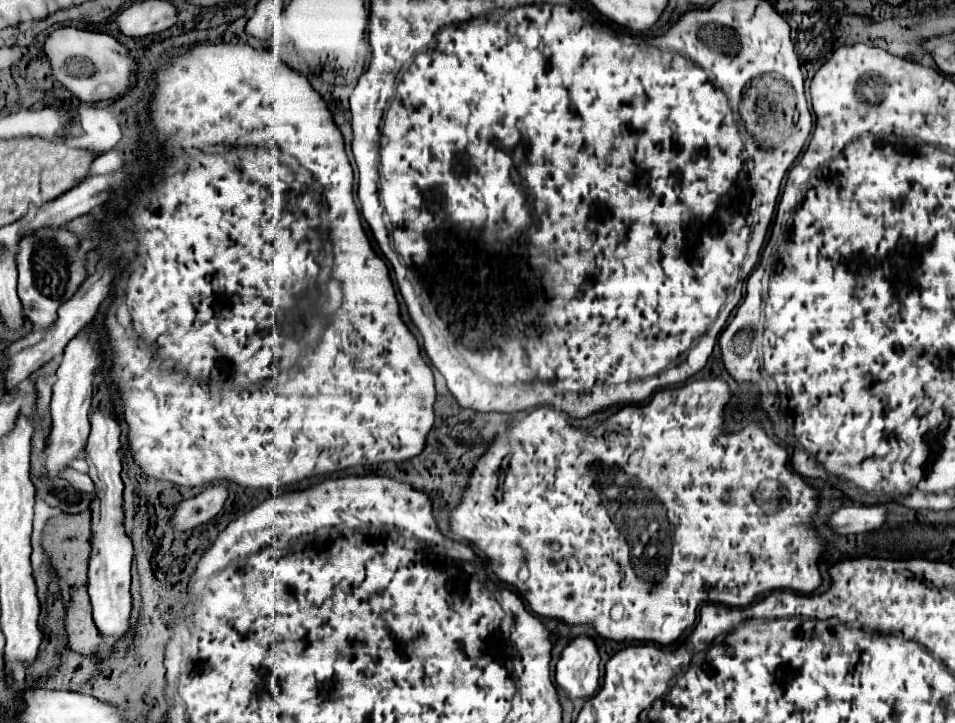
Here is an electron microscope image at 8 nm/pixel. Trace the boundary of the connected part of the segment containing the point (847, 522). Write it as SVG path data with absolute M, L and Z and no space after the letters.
M857 505L837 509L829 519L829 527L839 535L849 535L849 533L875 531L885 521L887 521L887 509L883 505Z

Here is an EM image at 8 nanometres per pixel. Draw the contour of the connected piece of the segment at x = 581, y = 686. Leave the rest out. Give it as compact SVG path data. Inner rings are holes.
M589 637L573 639L555 667L555 683L571 701L589 699L599 687L599 653Z

